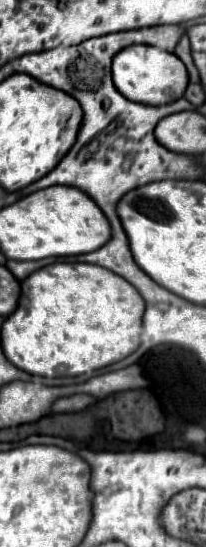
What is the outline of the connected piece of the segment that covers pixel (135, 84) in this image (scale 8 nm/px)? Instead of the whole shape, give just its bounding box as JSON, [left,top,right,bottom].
[113,44,187,104]

